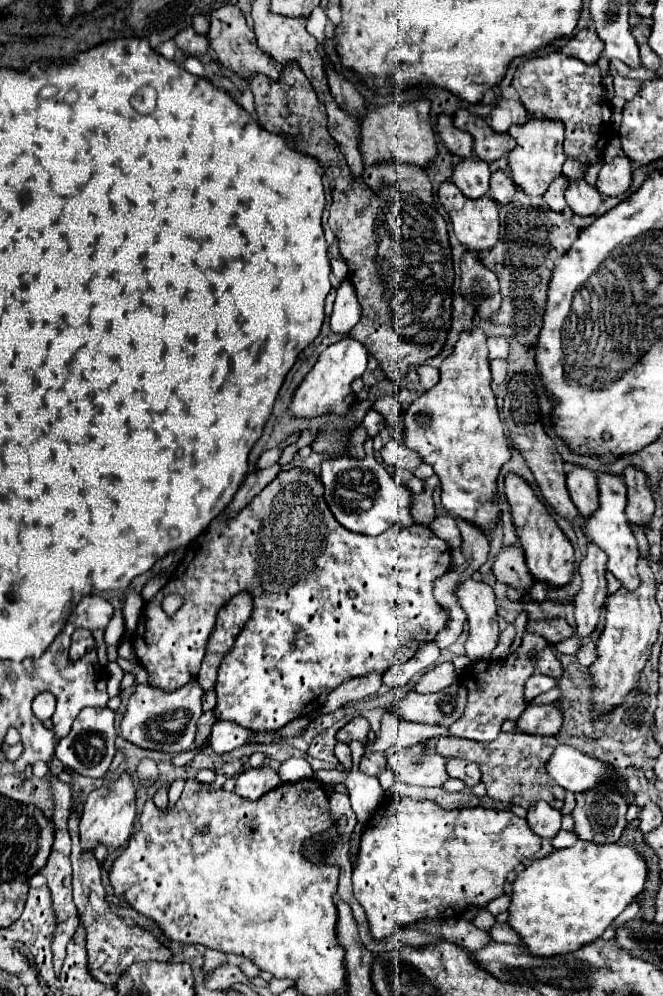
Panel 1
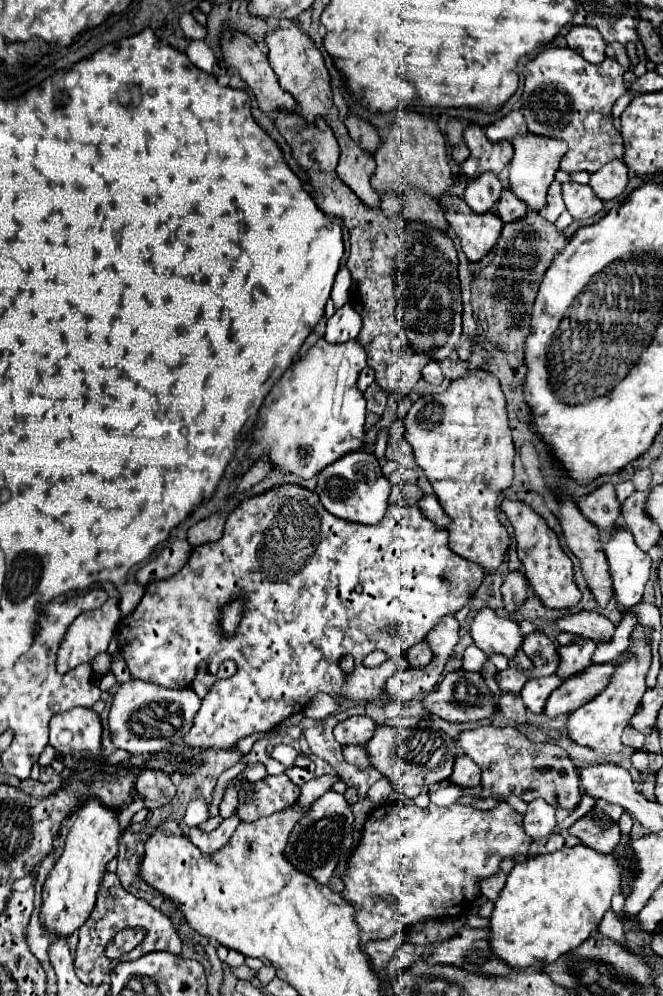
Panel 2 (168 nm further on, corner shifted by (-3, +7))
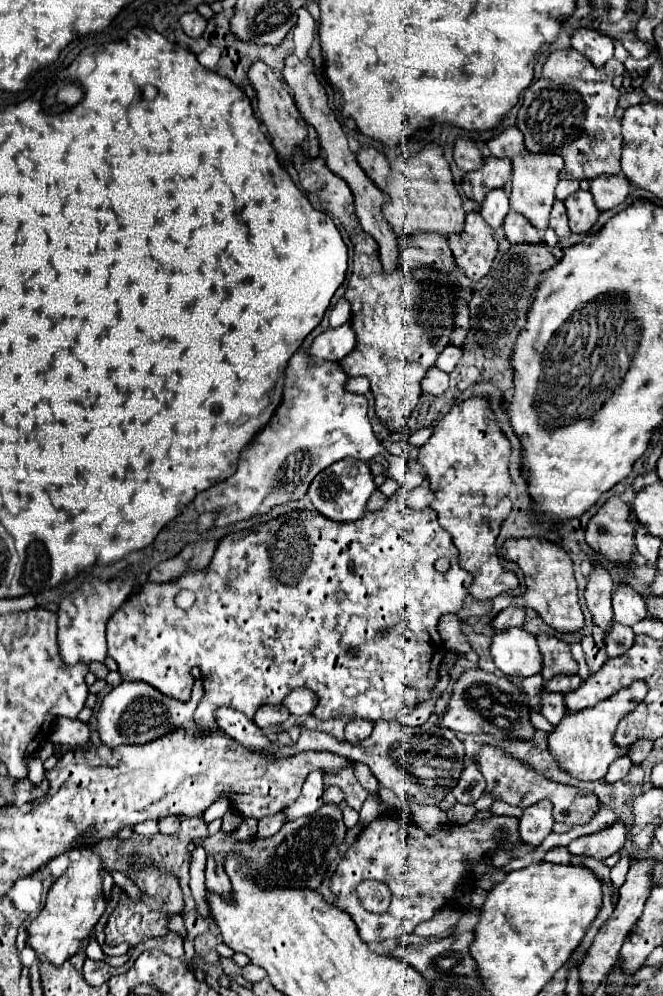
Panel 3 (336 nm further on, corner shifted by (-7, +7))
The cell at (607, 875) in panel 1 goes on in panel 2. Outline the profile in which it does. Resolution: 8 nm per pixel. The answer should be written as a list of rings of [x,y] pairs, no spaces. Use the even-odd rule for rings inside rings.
[[[585,844],[565,846],[557,852],[541,854],[517,862],[507,874],[507,882],[499,892],[491,914],[491,946],[497,956],[513,968],[527,968],[543,962],[555,962],[561,954],[579,948],[593,930],[599,928],[605,912],[611,908],[611,898],[621,894],[621,878],[629,872],[615,854],[601,854]]]

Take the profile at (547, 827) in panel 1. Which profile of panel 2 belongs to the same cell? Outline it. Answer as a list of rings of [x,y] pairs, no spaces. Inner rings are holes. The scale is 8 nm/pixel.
[[[533,800],[523,814],[523,828],[533,840],[545,840],[553,834],[557,826],[555,808],[549,806],[545,800]]]

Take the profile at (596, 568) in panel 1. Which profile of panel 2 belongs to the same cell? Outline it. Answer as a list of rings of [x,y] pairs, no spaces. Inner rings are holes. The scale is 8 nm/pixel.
[[[575,636],[575,640],[567,646],[559,648],[561,654],[561,664],[557,670],[559,678],[569,678],[569,674],[581,672],[583,668],[587,668],[591,664],[591,656],[595,652],[595,642],[591,638],[579,638]]]

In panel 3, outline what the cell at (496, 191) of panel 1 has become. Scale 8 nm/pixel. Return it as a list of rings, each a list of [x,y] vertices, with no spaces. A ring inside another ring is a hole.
[[[509,212],[503,224],[503,232],[505,238],[509,240],[509,244],[521,244],[521,242],[529,242],[529,244],[537,244],[543,242],[543,234],[541,230],[533,228],[529,224],[529,220],[525,220],[521,214]]]

